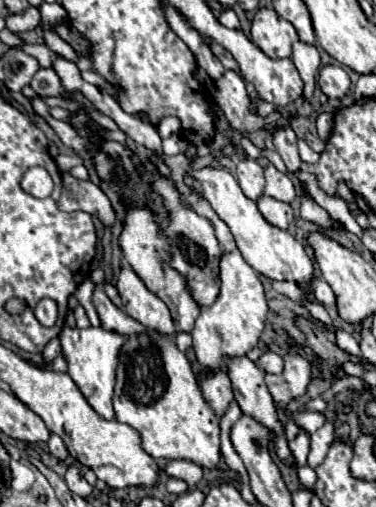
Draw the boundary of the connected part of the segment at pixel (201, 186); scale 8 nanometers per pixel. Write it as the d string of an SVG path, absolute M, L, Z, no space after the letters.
M205 167L199 171L191 169L191 173L185 177L185 183L191 185L195 191L201 191L205 195L205 199L209 199L209 203L217 211L217 215L229 225L243 259L259 275L265 275L267 279L273 279L273 281L293 281L299 287L313 285L315 269L313 269L313 261L305 253L303 245L289 231L283 231L275 225L271 225L269 221L265 221L257 209L257 203L251 201L249 197L245 197L237 179L231 173L227 173L223 169L211 169L211 167Z

